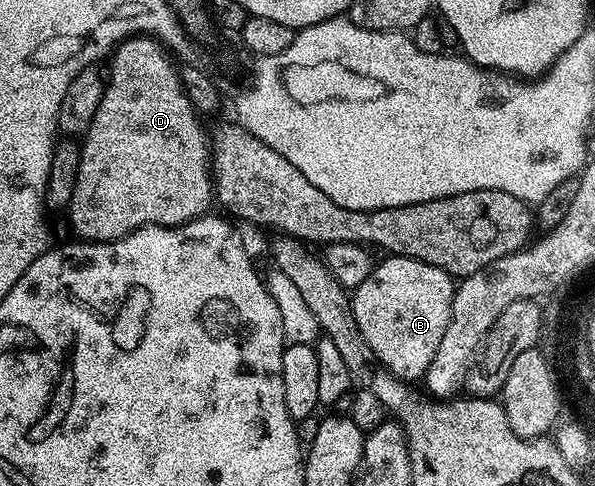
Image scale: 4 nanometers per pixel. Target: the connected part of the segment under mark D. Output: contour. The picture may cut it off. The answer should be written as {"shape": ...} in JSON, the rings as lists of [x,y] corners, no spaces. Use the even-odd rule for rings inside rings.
{"shape":[[[131,36],[120,42],[110,55],[111,75],[106,75],[97,116],[93,116],[90,128],[82,135],[77,184],[71,186],[71,226],[80,239],[112,242],[143,226],[180,226],[202,218],[212,209],[209,140],[195,115],[196,107],[183,91],[180,71],[177,66],[175,70],[166,53],[154,37]]]}

